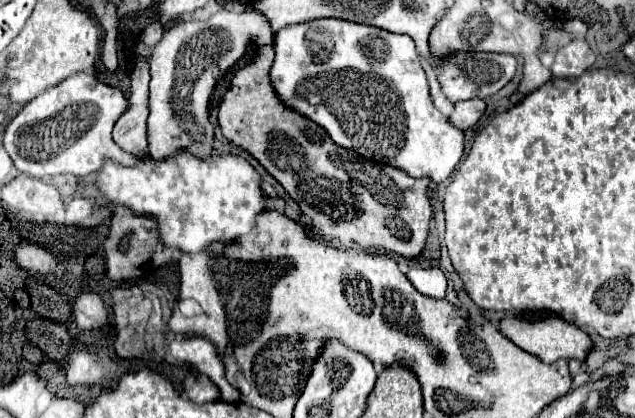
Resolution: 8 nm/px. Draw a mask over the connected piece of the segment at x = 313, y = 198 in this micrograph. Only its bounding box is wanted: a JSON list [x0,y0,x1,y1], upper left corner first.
[219,45,433,257]

